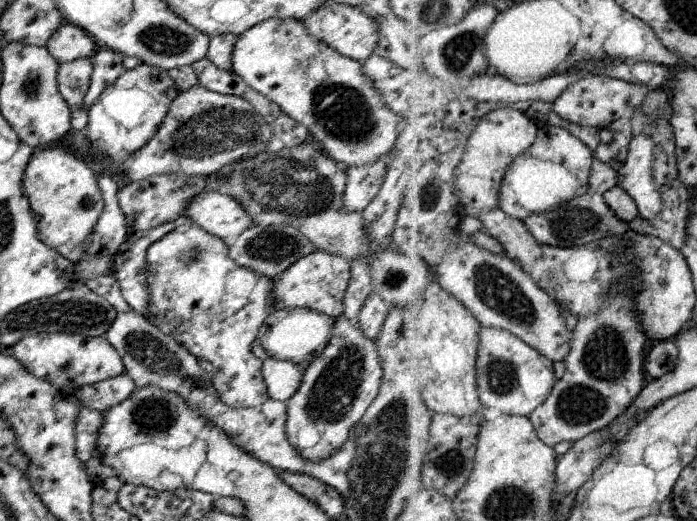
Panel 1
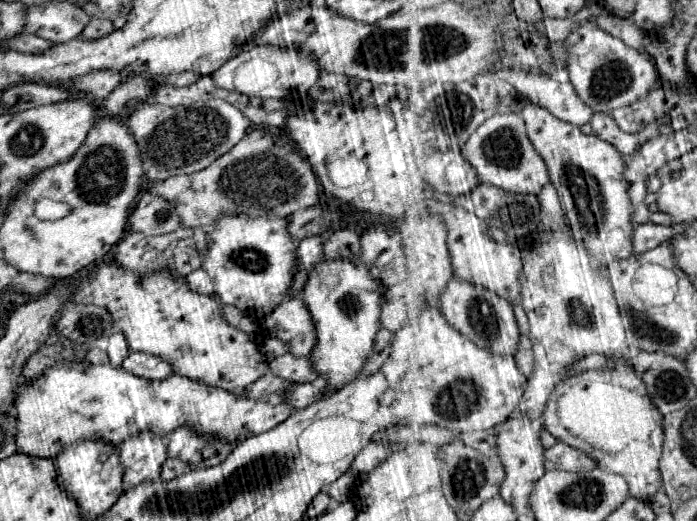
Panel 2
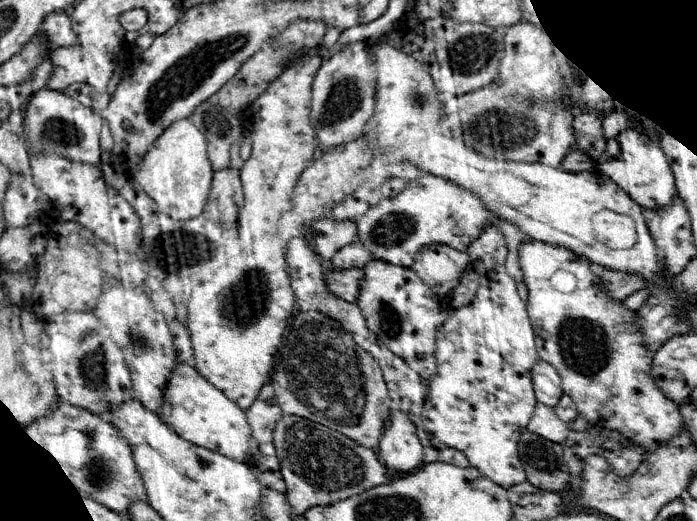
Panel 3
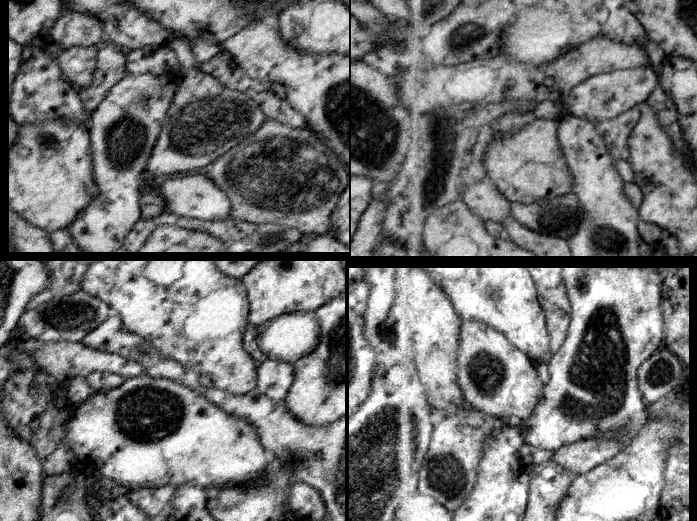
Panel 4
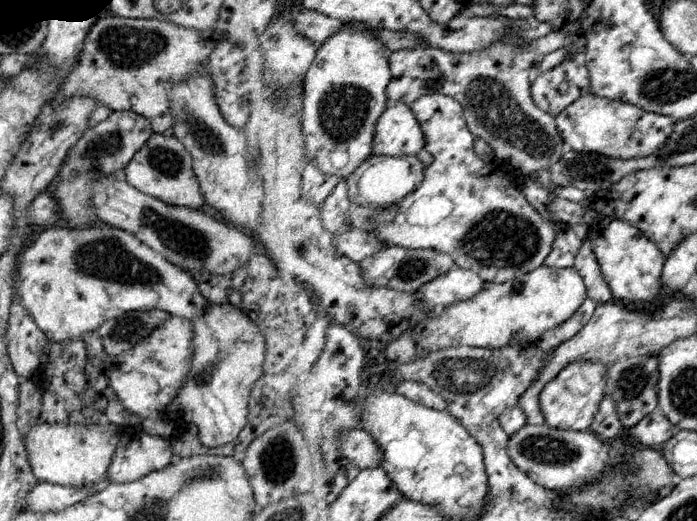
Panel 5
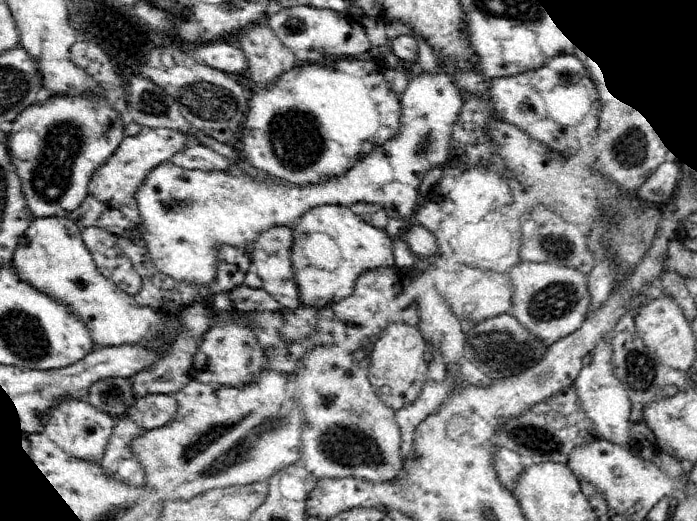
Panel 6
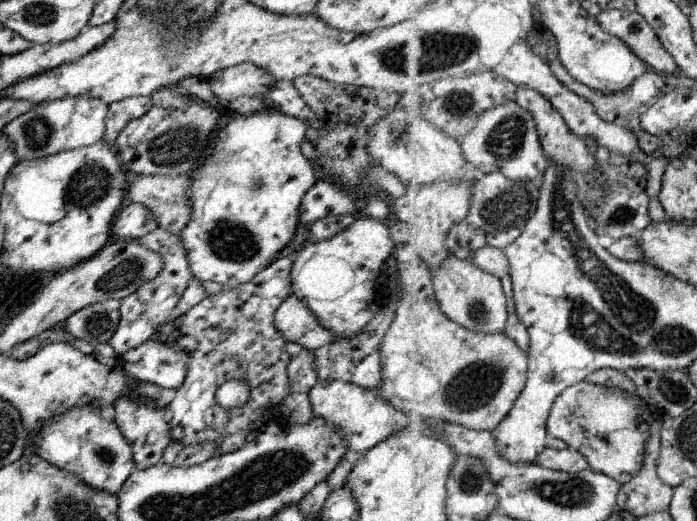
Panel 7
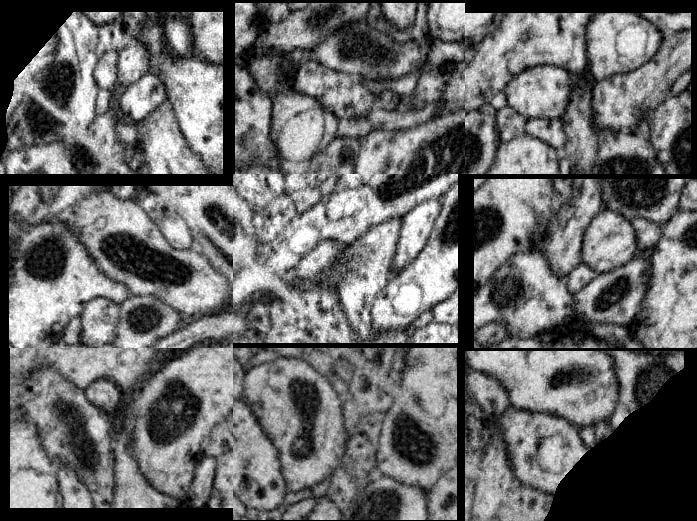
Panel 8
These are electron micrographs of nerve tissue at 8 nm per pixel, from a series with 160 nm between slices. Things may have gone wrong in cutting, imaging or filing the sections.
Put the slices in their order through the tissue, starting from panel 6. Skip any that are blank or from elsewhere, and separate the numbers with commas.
6, 7, 2, 3, 4, 1, 5, 8

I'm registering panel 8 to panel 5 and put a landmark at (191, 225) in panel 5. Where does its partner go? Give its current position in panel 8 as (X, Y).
(213, 347)

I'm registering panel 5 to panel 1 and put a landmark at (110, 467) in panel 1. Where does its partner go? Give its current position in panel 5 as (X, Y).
(553, 20)

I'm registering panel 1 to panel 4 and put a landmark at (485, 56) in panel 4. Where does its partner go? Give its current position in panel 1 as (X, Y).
(483, 61)

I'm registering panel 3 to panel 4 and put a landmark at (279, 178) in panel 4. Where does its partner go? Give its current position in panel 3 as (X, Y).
(327, 366)

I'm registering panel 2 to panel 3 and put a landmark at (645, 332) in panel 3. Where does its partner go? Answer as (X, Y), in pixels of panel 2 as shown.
(132, 476)

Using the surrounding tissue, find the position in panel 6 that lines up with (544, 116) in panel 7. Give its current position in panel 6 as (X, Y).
(583, 323)

